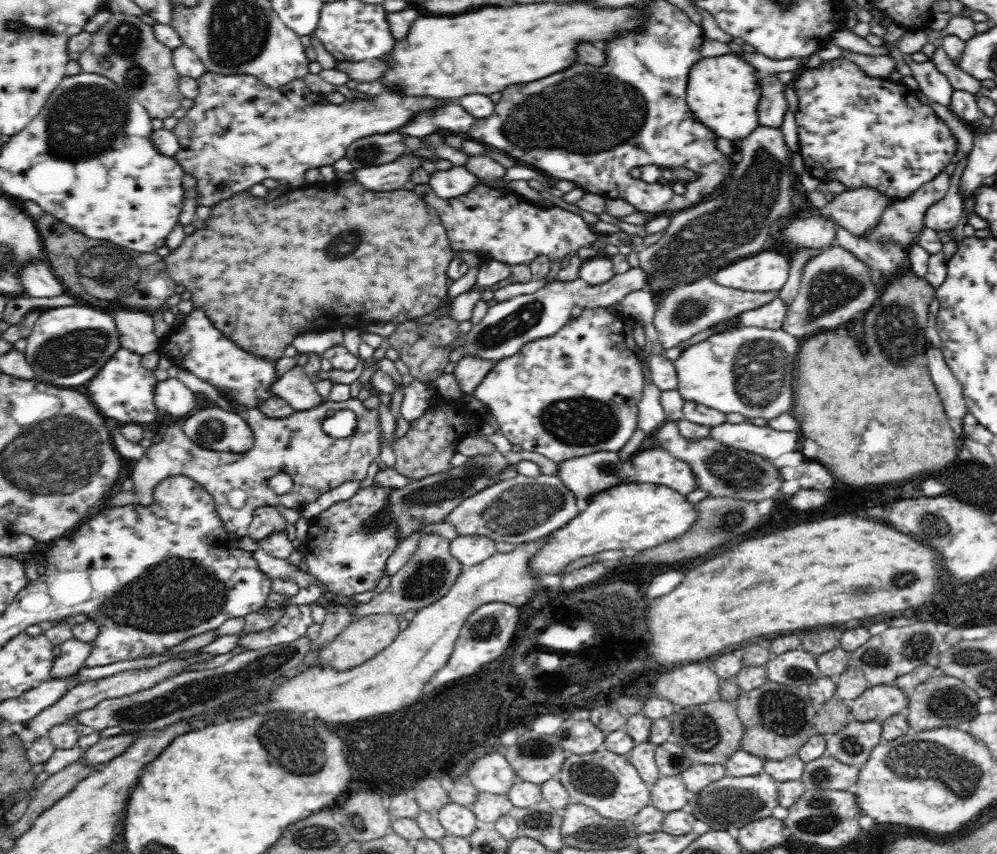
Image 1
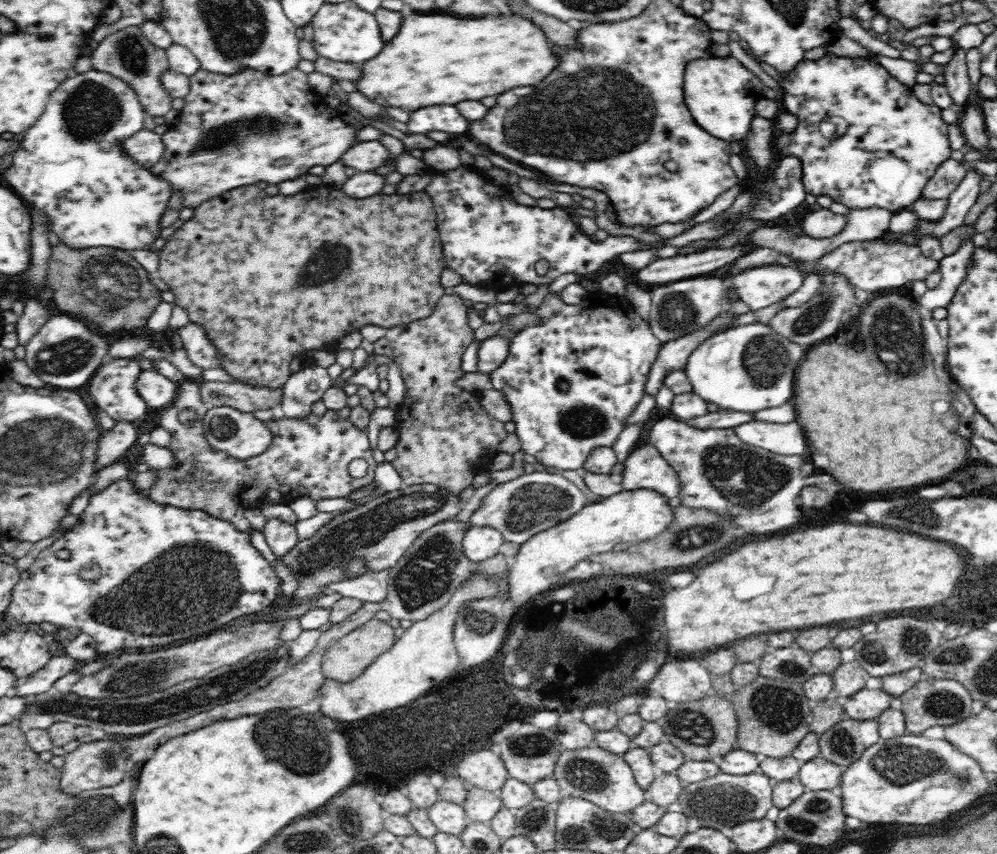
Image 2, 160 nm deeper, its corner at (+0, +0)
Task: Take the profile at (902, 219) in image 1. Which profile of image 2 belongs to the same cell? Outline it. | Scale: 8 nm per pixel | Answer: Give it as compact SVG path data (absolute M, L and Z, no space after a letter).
M955 159L945 160L923 188L924 199L949 199L949 194L962 182L968 167Z

